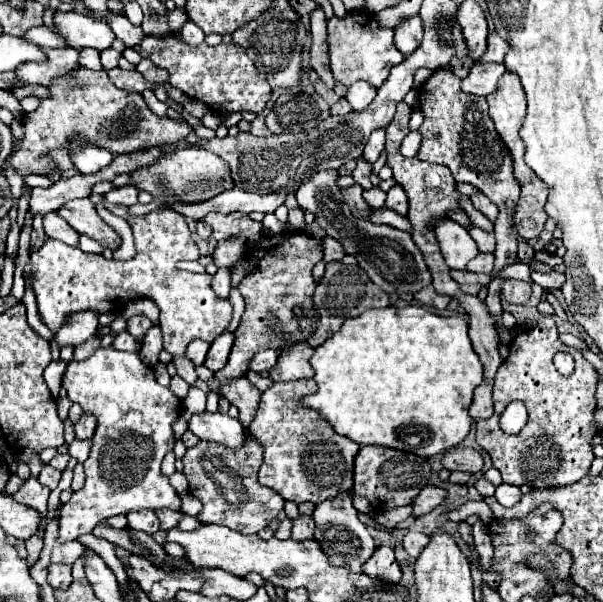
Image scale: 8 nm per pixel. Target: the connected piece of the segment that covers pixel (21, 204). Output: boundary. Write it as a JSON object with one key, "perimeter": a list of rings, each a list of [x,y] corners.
{"perimeter":[[[26,187],[26,191],[18,200],[18,216],[17,216],[17,223],[20,229],[22,229],[25,225],[25,215],[27,213],[30,194],[32,188]]]}

